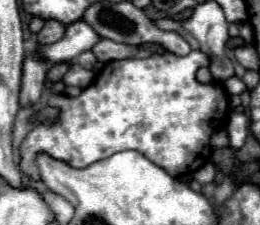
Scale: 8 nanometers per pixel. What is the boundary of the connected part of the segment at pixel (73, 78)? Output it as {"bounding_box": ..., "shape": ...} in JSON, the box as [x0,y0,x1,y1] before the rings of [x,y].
{"bounding_box":[63,62,93,88],"shape":[[[73,62],[73,64],[69,66],[63,82],[65,82],[67,86],[85,88],[85,86],[89,86],[89,84],[93,82],[93,72],[91,72],[91,70],[85,70],[85,68],[81,68],[77,62]]]}

